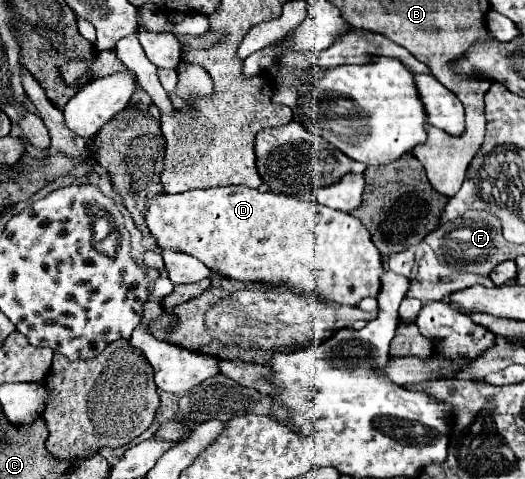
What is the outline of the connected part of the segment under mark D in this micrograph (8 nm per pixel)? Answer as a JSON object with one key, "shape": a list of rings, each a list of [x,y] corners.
{"shape":[[[243,185],[187,191],[179,195],[159,195],[151,201],[147,211],[147,227],[161,249],[173,247],[193,255],[209,269],[219,271],[225,277],[237,281],[287,283],[295,291],[335,301],[339,305],[359,305],[363,297],[377,297],[379,277],[385,271],[369,231],[353,215],[287,195],[261,193]]]}

